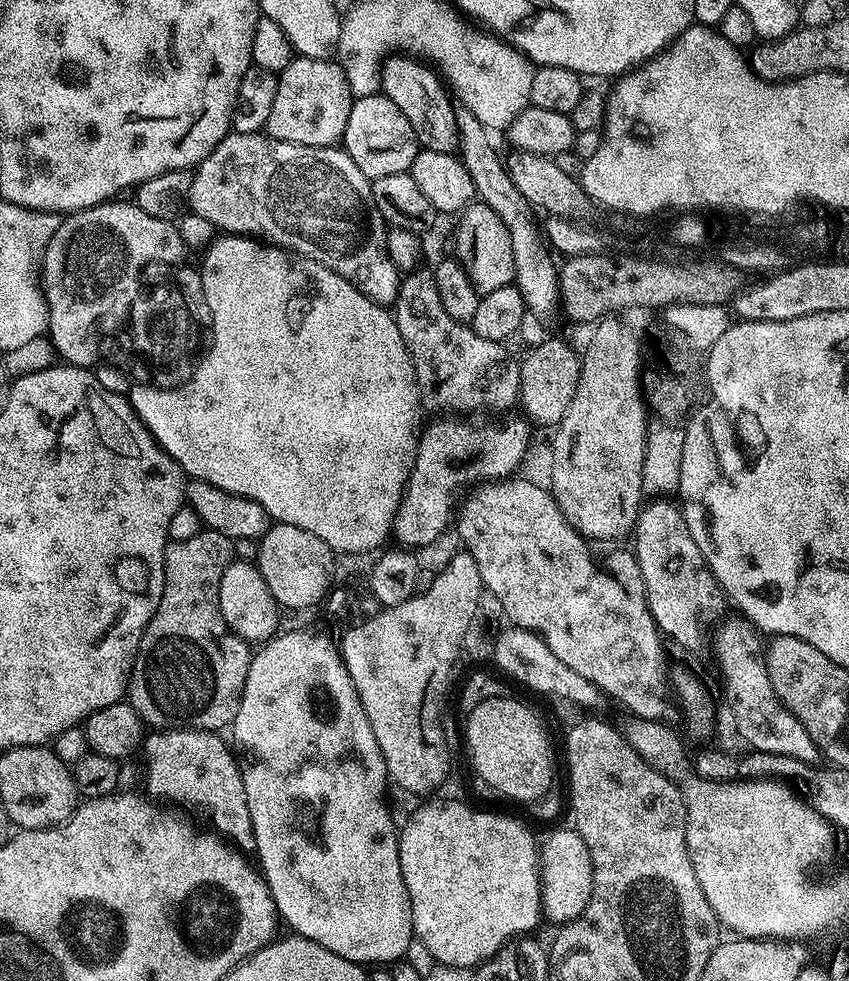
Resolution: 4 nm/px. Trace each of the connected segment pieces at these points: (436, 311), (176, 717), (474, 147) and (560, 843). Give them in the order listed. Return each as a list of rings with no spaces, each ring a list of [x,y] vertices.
[[[417,270],[409,272],[401,279],[396,295],[394,315],[398,334],[406,342],[406,350],[412,359],[416,385],[420,388],[420,402],[425,409],[436,414],[460,414],[456,412],[504,412],[507,408],[516,408],[520,398],[520,366],[517,357],[507,352],[505,345],[498,340],[482,338],[466,324],[460,324],[446,310],[438,298],[436,277],[431,271]]]
[[[202,530],[194,538],[174,540],[164,548],[164,589],[162,602],[142,634],[142,642],[128,676],[127,703],[152,730],[196,728],[200,732],[219,733],[234,722],[246,686],[253,653],[247,640],[228,631],[218,602],[222,574],[234,559],[234,542],[217,532]]]
[[[462,106],[456,108],[456,133],[458,135],[458,155],[460,161],[470,170],[470,178],[474,178],[474,186],[479,203],[490,206],[498,218],[502,218],[502,226],[510,233],[510,246],[514,246],[514,270],[516,288],[522,294],[524,307],[536,316],[548,316],[557,311],[560,302],[560,273],[557,261],[552,261],[553,253],[542,235],[542,228],[536,225],[537,213],[532,204],[522,198],[518,186],[510,178],[505,161],[500,160],[496,148],[492,145],[490,129],[478,122],[470,110]]]
[[[575,827],[560,828],[545,838],[538,848],[540,866],[540,907],[556,926],[578,919],[592,897],[592,863],[586,842],[576,833]]]

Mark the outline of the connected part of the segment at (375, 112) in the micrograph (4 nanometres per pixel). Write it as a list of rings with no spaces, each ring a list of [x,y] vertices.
[[[383,94],[375,96],[357,96],[353,99],[350,110],[350,122],[346,122],[342,147],[348,157],[366,174],[369,180],[386,178],[386,174],[402,174],[409,171],[414,158],[421,150],[410,122]]]

